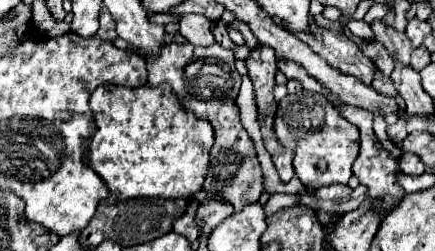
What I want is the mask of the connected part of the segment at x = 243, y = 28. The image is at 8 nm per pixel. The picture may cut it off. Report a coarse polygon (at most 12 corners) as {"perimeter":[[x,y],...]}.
{"perimeter":[[235,20],[228,25],[240,31],[248,47],[259,45],[246,23]]}

